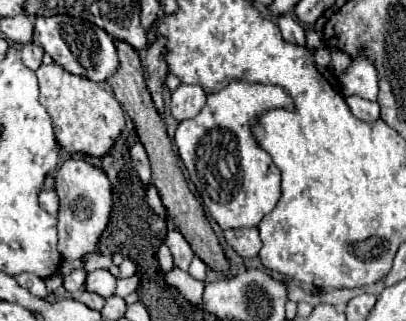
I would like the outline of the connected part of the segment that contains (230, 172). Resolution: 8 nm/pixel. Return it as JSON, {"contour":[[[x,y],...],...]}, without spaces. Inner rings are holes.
{"contour":[[[233,80],[219,92],[207,96],[203,110],[195,118],[181,120],[177,126],[175,144],[179,156],[203,204],[223,230],[259,226],[261,218],[265,218],[281,198],[281,172],[273,166],[273,158],[257,146],[257,138],[253,138],[257,118],[281,106],[285,106],[285,110],[293,106],[293,98],[285,94],[285,88]]]}

